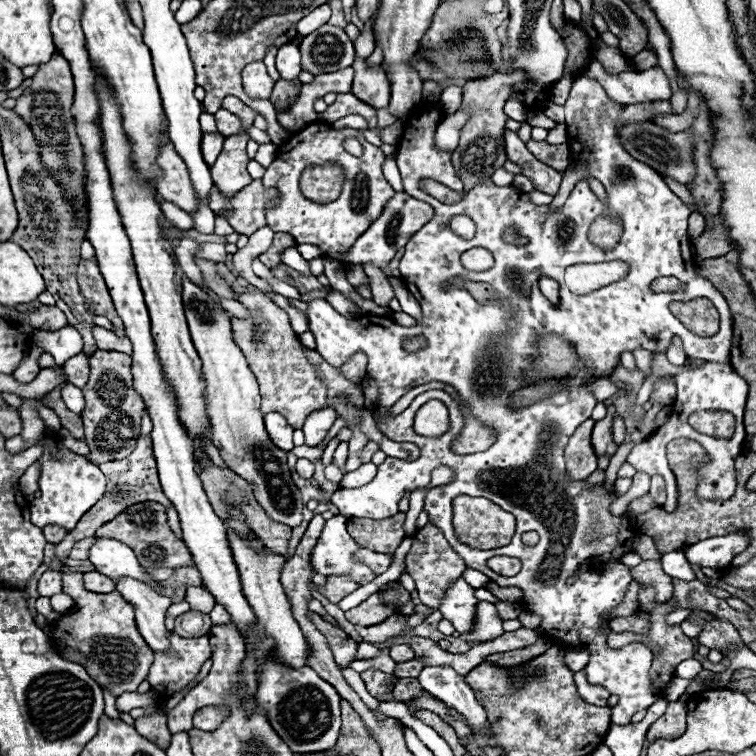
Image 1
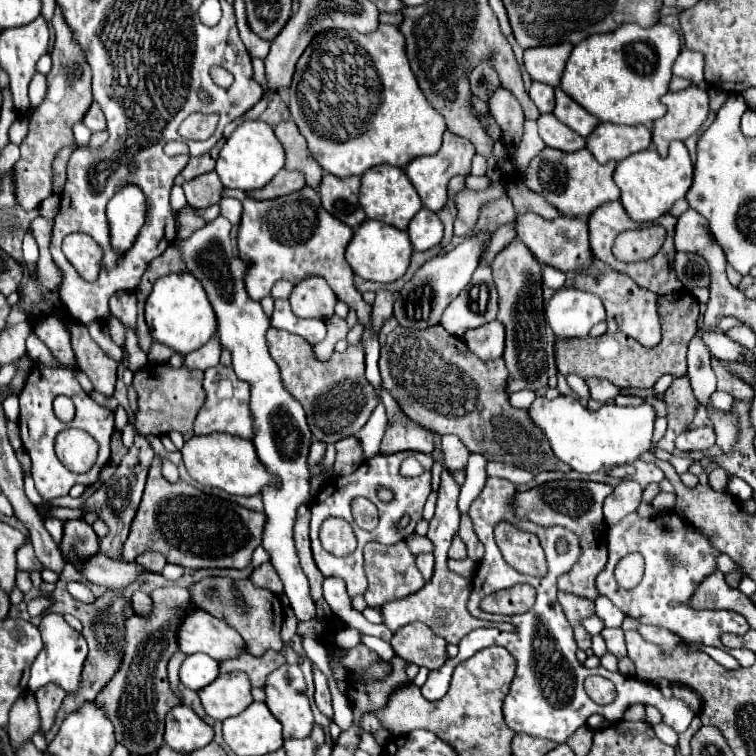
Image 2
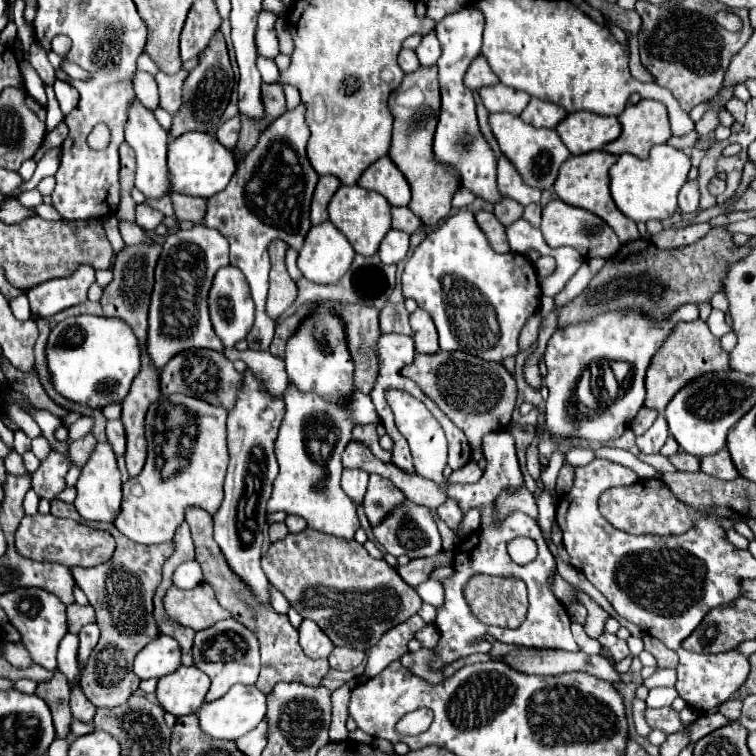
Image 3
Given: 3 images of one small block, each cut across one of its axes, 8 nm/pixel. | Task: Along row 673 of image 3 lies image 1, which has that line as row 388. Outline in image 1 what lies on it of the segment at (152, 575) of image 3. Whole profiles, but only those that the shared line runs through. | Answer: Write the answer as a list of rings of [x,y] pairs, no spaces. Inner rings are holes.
[[[96,350],[90,356],[90,370],[92,372],[90,372],[88,384],[82,388],[86,408],[82,410],[80,416],[84,420],[86,442],[92,452],[88,456],[88,460],[94,464],[102,464],[108,460],[122,460],[136,448],[136,440],[140,436],[144,402],[134,392],[130,366],[132,366],[132,358],[122,352]]]

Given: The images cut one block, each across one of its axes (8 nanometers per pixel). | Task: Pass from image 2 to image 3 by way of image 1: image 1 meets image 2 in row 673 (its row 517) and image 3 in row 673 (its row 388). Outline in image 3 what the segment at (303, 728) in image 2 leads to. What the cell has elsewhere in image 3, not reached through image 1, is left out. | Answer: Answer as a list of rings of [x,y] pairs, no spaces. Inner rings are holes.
[[[228,618],[222,620],[218,624],[214,624],[212,628],[206,628],[202,632],[196,632],[194,638],[194,648],[192,648],[192,656],[194,656],[194,664],[212,678],[212,686],[206,694],[206,702],[218,700],[220,696],[224,696],[228,692],[230,686],[234,684],[254,684],[260,672],[260,654],[258,654],[258,640],[256,636],[238,620]],[[216,660],[216,662],[210,662]],[[222,660],[232,660],[232,662],[222,662]]]

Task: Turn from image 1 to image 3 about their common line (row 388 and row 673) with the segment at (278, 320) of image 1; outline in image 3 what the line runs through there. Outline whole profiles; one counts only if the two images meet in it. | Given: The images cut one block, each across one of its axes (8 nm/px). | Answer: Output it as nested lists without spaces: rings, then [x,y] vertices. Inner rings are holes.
[[[202,508],[186,510],[186,522],[190,524],[192,530],[192,538],[196,544],[196,560],[204,570],[204,582],[210,582],[214,586],[220,606],[226,608],[232,614],[232,618],[242,622],[248,630],[252,630],[260,638],[262,670],[256,688],[264,694],[270,694],[278,682],[300,682],[306,686],[318,686],[326,672],[330,670],[328,660],[312,660],[306,654],[302,654],[302,648],[298,646],[298,630],[288,622],[288,616],[276,614],[274,608],[262,610],[262,606],[254,606],[254,602],[250,602],[250,594],[246,594],[246,590],[242,590],[242,582],[238,582],[238,578],[230,574],[230,568],[226,566],[226,560],[222,558],[222,552],[218,550],[218,544],[212,538],[212,516],[206,510]]]

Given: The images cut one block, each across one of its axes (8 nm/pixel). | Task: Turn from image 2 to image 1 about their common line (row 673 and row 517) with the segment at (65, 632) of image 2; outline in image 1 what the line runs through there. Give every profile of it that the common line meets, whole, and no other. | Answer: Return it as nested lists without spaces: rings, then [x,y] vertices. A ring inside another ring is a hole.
[[[44,436],[40,444],[46,446],[42,458],[38,460],[42,466],[40,474],[40,492],[42,496],[32,500],[30,512],[32,512],[32,524],[44,528],[46,524],[62,526],[68,532],[74,530],[74,524],[102,498],[102,492],[106,490],[106,476],[100,472],[96,464],[86,460],[80,454],[70,452],[56,436]]]

